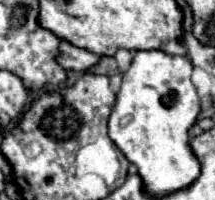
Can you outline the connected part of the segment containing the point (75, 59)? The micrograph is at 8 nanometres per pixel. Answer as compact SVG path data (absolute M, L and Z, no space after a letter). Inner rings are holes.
M63 40L59 44L59 52L61 52L61 56L57 56L57 62L65 70L75 70L75 72L87 72L89 68L97 66L101 60L99 54L93 54L87 48L77 48L67 40Z

